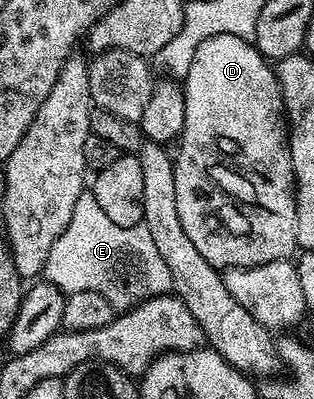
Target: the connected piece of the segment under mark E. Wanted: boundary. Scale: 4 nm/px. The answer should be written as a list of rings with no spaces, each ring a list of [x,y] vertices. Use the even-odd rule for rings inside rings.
[[[84,193],[77,201],[65,233],[57,237],[49,251],[42,274],[46,282],[67,295],[82,291],[101,293],[119,313],[172,290],[169,266],[157,251],[149,229],[144,225],[113,225],[91,193]]]

